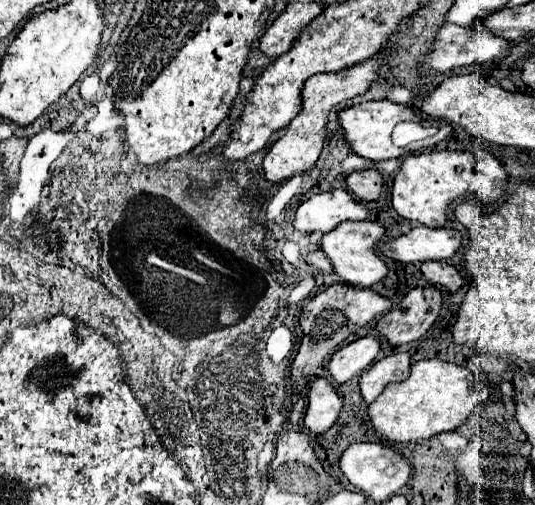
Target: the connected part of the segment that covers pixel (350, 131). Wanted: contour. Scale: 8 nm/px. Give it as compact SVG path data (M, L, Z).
M383 99L383 101L367 101L367 103L361 103L361 105L347 107L347 109L343 109L339 113L339 121L341 121L341 127L345 131L345 139L347 139L349 147L357 155L361 155L365 159L371 159L371 161L385 161L385 159L393 159L393 157L403 157L403 155L413 153L413 151L419 151L419 149L431 149L439 141L443 141L447 137L453 137L453 129L451 127L441 127L435 137L429 137L425 141L419 141L419 143L415 143L415 147L395 147L393 141L391 141L393 127L397 123L401 123L401 121L417 121L417 115L413 113L413 109L409 105L393 103L389 99Z

